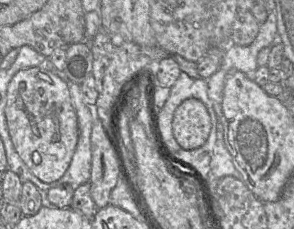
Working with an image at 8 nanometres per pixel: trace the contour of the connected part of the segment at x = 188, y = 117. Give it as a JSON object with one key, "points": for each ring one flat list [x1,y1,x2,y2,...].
{"points":[[185,99,176,108,172,120,172,132,183,150,191,151,203,146,210,131,210,115,200,99]]}

